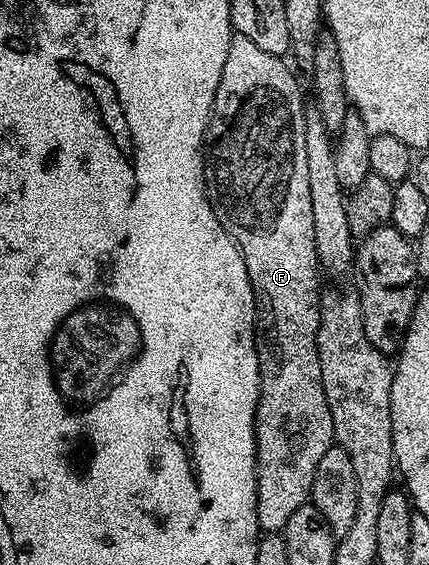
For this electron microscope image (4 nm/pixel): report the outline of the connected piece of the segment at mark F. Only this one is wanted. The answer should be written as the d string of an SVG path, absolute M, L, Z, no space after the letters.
M239 34L233 35L230 50L226 54L226 66L222 66L222 78L218 82L214 106L208 113L208 128L202 133L204 183L208 189L208 200L212 204L218 222L226 230L229 238L236 243L246 262L250 286L256 299L256 349L260 367L260 405L256 411L256 505L258 506L258 522L261 529L268 534L283 533L286 522L290 522L290 514L294 514L298 506L309 503L314 470L318 470L318 461L321 460L322 454L326 454L326 450L334 447L336 439L334 422L330 418L330 406L326 402L326 394L322 386L322 366L316 349L320 325L322 269L316 258L314 206L310 206L310 177L306 175L306 134L304 133L306 103L304 104L303 98L300 97L300 84L296 81L297 73L291 67L288 69L284 63L281 57L266 54L266 50L259 48L255 42L250 42L250 38Z

